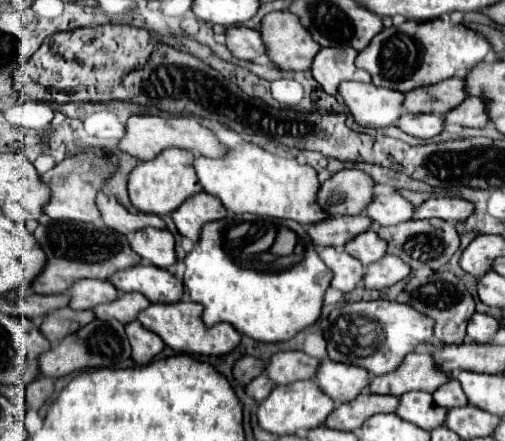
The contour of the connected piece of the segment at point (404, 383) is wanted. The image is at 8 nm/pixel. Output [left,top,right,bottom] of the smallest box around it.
[369,352,449,396]

